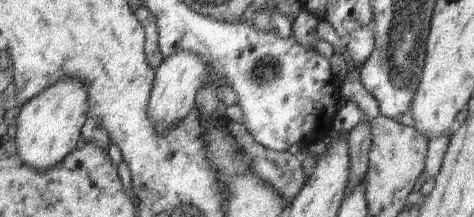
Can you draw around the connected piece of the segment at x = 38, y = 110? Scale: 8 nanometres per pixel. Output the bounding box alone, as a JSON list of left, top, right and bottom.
[16,77,88,171]

